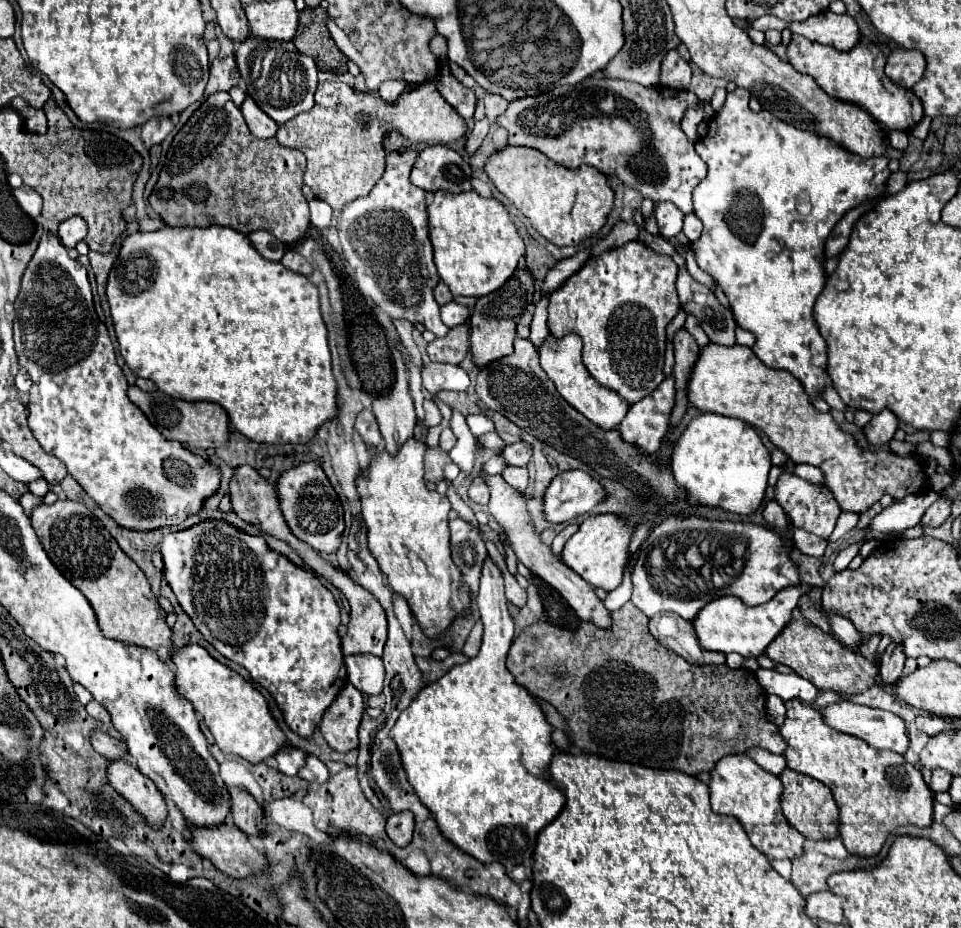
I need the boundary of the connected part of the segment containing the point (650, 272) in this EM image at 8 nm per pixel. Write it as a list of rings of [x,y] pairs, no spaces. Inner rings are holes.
[[[630,241],[622,247],[610,249],[598,257],[588,259],[582,269],[566,281],[548,303],[548,329],[554,337],[576,333],[584,341],[584,365],[590,375],[604,387],[618,391],[630,405],[650,395],[664,381],[664,351],[666,325],[676,317],[680,303],[676,295],[678,267],[668,255],[660,255],[640,241]]]

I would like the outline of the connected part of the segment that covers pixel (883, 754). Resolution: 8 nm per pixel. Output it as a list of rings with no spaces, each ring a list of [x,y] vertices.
[[[798,699],[786,701],[786,723],[780,735],[786,741],[788,767],[824,783],[840,807],[840,837],[848,853],[856,857],[878,855],[888,835],[900,825],[932,825],[932,791],[924,783],[920,769],[906,765],[904,757],[892,757],[892,751],[880,751],[842,735],[822,723],[822,715],[814,707],[802,705]]]

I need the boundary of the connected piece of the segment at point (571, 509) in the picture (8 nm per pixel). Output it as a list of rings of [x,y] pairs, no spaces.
[[[572,469],[572,471],[564,471],[560,475],[556,475],[550,485],[544,491],[544,515],[548,523],[566,523],[570,519],[574,519],[576,515],[588,513],[594,505],[598,505],[604,499],[604,489],[602,485],[592,479],[586,471],[580,469]]]

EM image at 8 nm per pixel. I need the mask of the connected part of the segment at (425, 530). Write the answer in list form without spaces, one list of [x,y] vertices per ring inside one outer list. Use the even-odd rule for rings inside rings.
[[[408,439],[396,457],[386,455],[386,451],[376,451],[370,461],[370,475],[358,479],[358,493],[362,499],[362,515],[368,527],[368,543],[372,555],[378,559],[382,573],[394,593],[402,595],[410,611],[420,623],[420,629],[428,639],[440,639],[458,617],[470,613],[470,589],[462,583],[462,573],[452,561],[450,553],[450,531],[448,531],[448,511],[450,501],[446,495],[426,489],[424,485],[424,443],[418,439]]]

